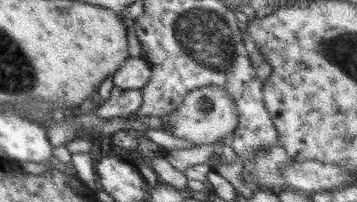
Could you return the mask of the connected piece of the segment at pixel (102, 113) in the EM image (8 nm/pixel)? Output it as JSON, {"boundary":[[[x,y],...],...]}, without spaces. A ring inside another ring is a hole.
{"boundary":[[[113,86],[109,99],[93,113],[97,114],[100,119],[108,120],[133,114],[142,107],[142,104],[140,89],[122,90]]]}

